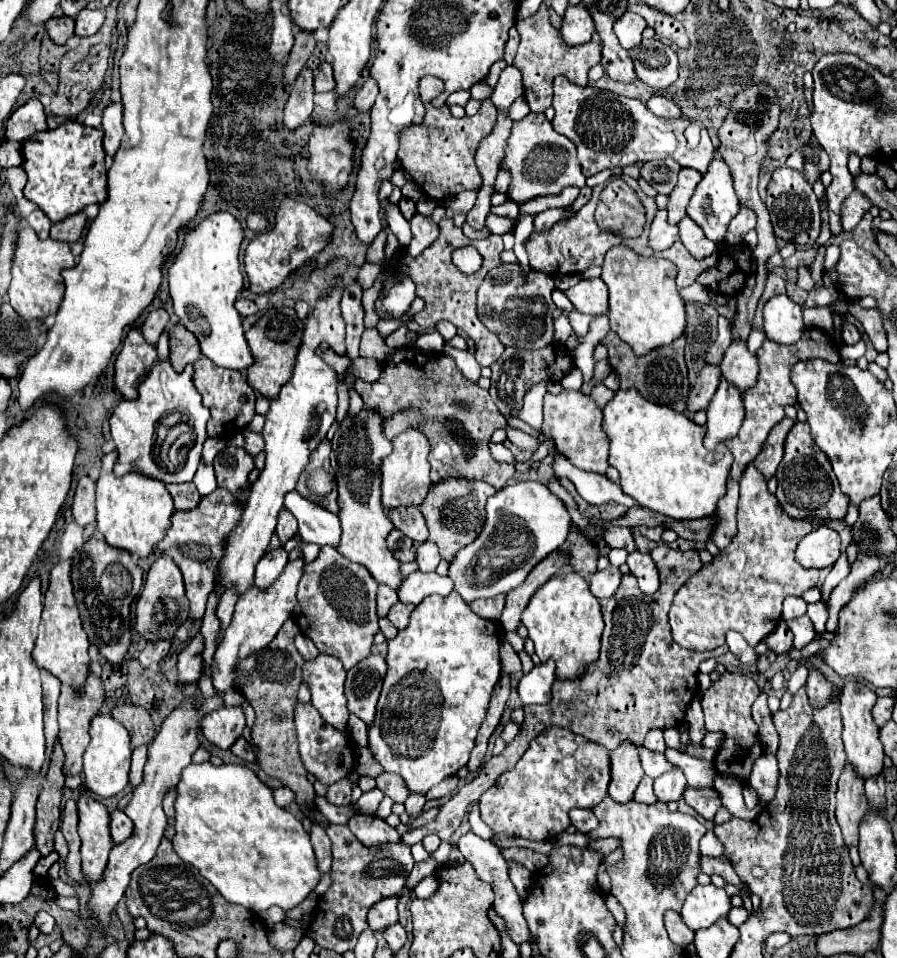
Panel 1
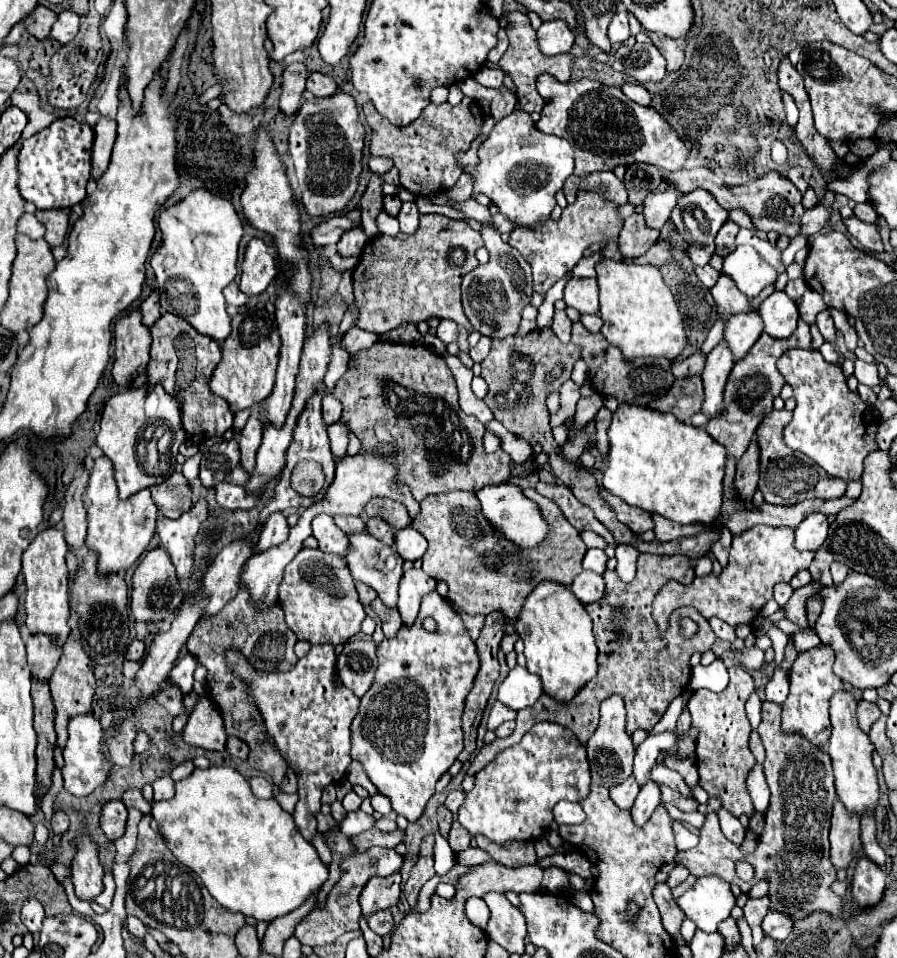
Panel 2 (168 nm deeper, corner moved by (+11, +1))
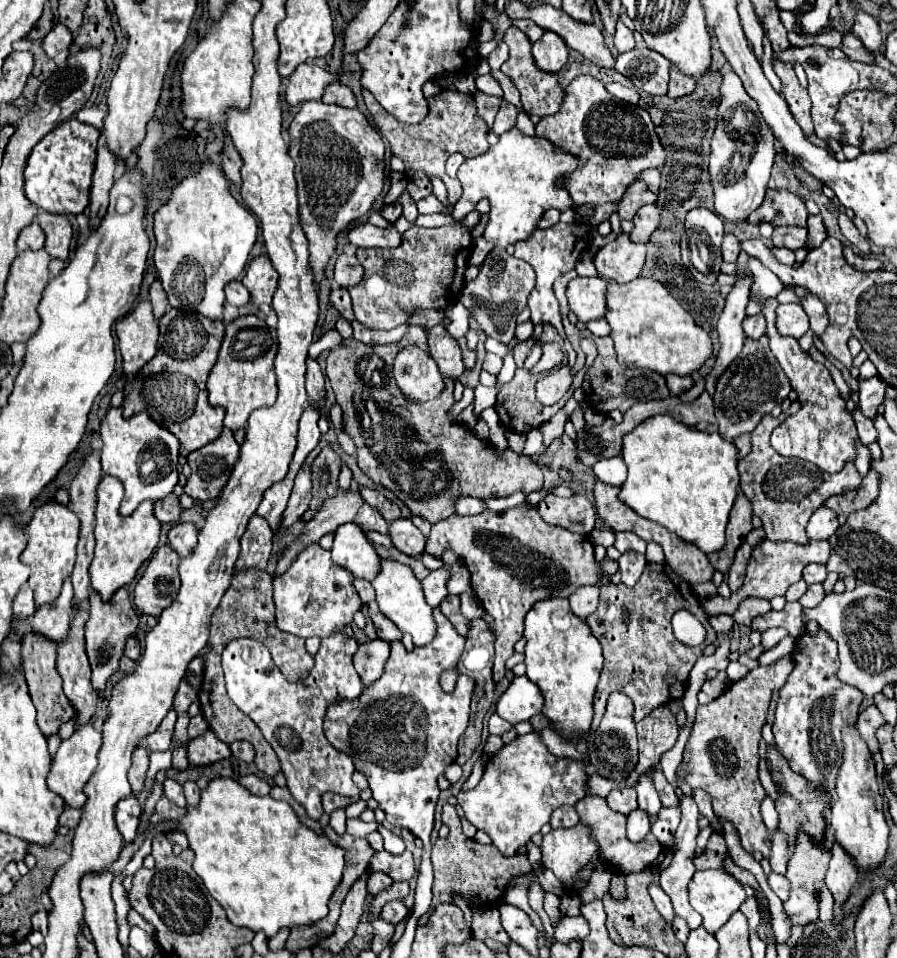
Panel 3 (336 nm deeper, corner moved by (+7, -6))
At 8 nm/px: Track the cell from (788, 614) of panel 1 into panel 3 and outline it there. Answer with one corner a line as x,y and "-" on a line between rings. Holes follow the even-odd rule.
800,580
800,582
796,582
794,586
788,586
788,590
786,590
786,600
788,600
788,602
798,600
806,590
808,590
808,584
806,584
804,580

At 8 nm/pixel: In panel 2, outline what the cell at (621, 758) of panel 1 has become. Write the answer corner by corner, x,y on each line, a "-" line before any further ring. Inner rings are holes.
612,695
606,699
600,707
600,725
596,733
590,737
586,743
588,751
588,761
590,761
590,771
592,771
592,781
602,785
602,787
614,787
622,783
626,777
632,775
632,761
634,761
634,743
624,731
624,721
626,721
626,711
624,711
624,701
620,695

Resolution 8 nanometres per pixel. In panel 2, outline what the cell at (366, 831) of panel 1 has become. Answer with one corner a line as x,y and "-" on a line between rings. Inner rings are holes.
352,811
352,813
346,813
346,817
342,819
342,833
348,835
348,837
354,837
362,831
368,831
376,825
376,819
372,815
366,815
364,811

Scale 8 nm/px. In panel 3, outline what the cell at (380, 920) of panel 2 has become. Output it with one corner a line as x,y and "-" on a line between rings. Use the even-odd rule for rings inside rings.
392,900
382,908
380,918
390,922
390,924
398,924
398,922
402,922
406,918
406,914
408,914
408,908
404,906
404,902
402,900

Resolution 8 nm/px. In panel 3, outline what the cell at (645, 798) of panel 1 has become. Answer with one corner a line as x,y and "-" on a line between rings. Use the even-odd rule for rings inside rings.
622,788
622,790
612,790
606,796
606,804
620,814
630,814
634,808
638,808
636,804
636,790
634,788

